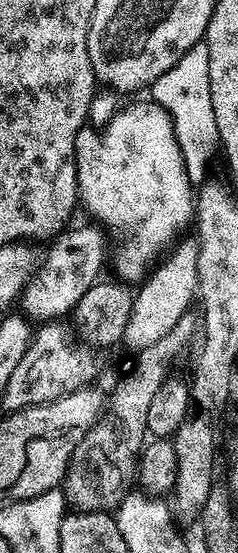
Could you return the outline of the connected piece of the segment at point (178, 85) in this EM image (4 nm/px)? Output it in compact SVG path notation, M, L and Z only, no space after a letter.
M204 42L195 43L170 69L155 80L150 88L151 100L163 108L172 118L175 139L179 143L180 156L183 158L184 172L188 182L194 187L201 186L206 180L208 159L219 142L214 132L211 116L207 115L209 101L209 47Z

